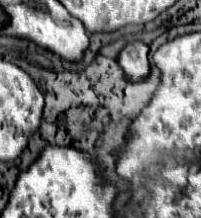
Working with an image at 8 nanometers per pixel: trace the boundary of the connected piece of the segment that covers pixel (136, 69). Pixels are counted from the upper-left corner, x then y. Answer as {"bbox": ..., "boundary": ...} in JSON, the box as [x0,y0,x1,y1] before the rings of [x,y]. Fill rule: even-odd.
{"bbox":[118,43,150,81],"boundary":[[[132,43],[126,49],[120,51],[118,55],[120,67],[124,69],[124,73],[128,73],[128,77],[132,77],[132,81],[140,81],[140,77],[146,77],[150,73],[148,67],[148,45],[146,43]],[[130,51],[138,51],[138,59],[130,59]]]}

